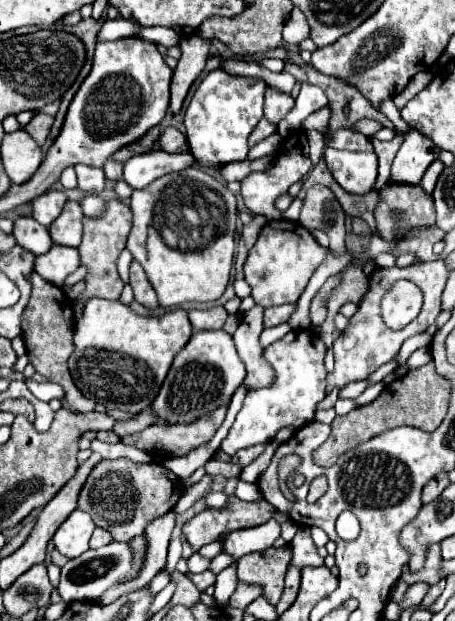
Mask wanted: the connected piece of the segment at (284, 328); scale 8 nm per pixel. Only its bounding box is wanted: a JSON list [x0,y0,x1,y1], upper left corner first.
[260,323,290,347]

